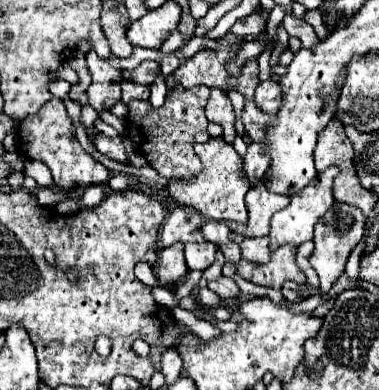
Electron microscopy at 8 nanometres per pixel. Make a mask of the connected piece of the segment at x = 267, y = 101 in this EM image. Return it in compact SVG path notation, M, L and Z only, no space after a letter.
M269 78L259 82L255 90L255 104L259 106L261 112L273 114L273 110L277 110L277 98L281 98L281 88L277 86L275 80Z

